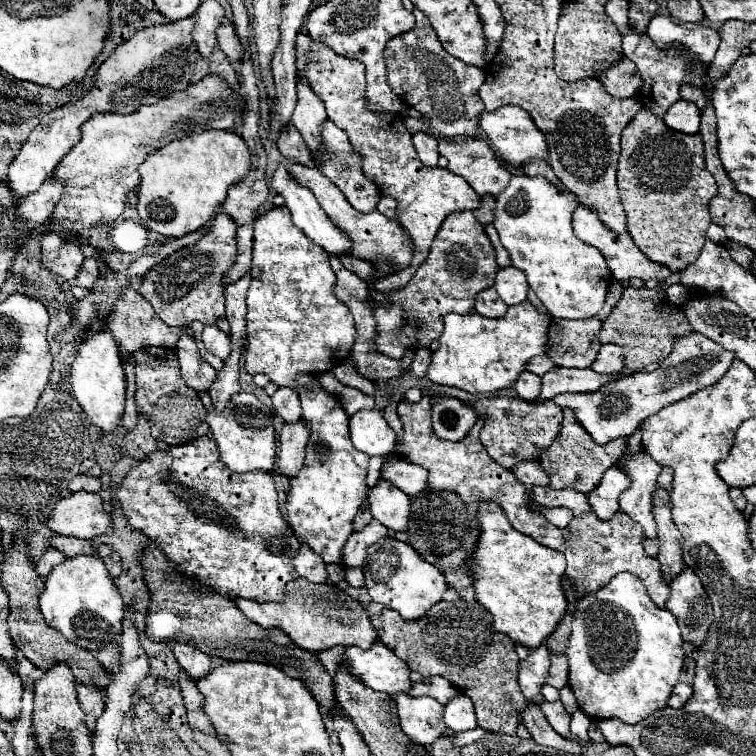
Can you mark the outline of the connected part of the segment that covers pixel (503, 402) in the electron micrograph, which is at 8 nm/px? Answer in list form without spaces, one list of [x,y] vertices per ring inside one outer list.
[[[493,396],[467,404],[473,406],[475,414],[485,420],[479,434],[481,442],[485,444],[485,450],[507,470],[511,470],[521,460],[537,460],[541,450],[545,450],[555,440],[559,424],[563,420],[561,408],[553,400],[525,402],[519,396]]]

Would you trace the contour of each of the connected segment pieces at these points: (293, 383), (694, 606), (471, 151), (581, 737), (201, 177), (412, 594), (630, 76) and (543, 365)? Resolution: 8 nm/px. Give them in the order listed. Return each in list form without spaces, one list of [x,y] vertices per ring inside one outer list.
[[[285,206],[271,208],[265,216],[255,220],[255,236],[253,236],[253,266],[251,276],[259,280],[259,288],[249,288],[247,292],[247,336],[249,344],[245,350],[245,370],[249,374],[267,374],[271,382],[279,386],[299,388],[299,374],[323,374],[341,364],[351,348],[355,338],[353,316],[349,316],[349,308],[333,296],[333,284],[337,276],[333,276],[329,254],[313,244],[299,228],[293,226],[289,210]]]
[[[685,566],[681,574],[671,580],[671,596],[665,608],[677,618],[683,640],[701,646],[707,630],[713,622],[713,606],[707,600],[707,592],[699,576]]]
[[[441,140],[439,152],[449,160],[449,170],[463,176],[479,194],[497,196],[511,180],[511,172],[503,168],[485,140]]]
[[[581,710],[573,712],[573,718],[571,718],[571,734],[573,734],[581,744],[591,744],[589,736],[587,736],[589,724],[591,724],[591,718],[585,716],[585,712],[581,712]]]
[[[231,130],[187,134],[159,150],[153,150],[139,168],[141,182],[137,190],[137,210],[143,226],[167,238],[201,230],[221,210],[227,190],[245,180],[249,164],[249,146]]]
[[[383,538],[383,544],[377,542],[369,548],[369,560],[363,564],[363,572],[365,588],[373,602],[397,610],[403,620],[417,620],[425,616],[431,606],[443,600],[443,594],[449,588],[445,576],[433,564],[425,562],[409,544],[395,538]]]
[[[623,58],[617,66],[603,72],[599,76],[599,80],[603,82],[605,90],[615,98],[635,96],[639,92],[639,88],[641,88],[639,72],[637,72],[635,64],[631,60],[627,60],[627,58]]]
[[[541,354],[541,356],[535,356],[527,366],[525,366],[529,372],[537,374],[537,376],[543,376],[545,372],[549,370],[557,370],[557,366],[553,364],[553,360],[549,360],[547,354]]]

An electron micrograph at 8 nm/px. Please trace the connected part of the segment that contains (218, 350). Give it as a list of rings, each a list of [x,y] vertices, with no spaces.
[[[207,326],[203,330],[203,344],[211,354],[219,356],[221,360],[229,358],[229,352],[231,352],[229,336],[223,330],[219,330],[217,326]]]

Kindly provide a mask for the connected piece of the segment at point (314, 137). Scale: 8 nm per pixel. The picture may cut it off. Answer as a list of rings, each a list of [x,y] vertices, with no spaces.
[[[301,80],[297,82],[297,96],[299,100],[291,116],[291,124],[301,132],[313,154],[313,162],[317,162],[319,160],[317,154],[321,152],[321,124],[325,124],[327,112],[323,102]]]

